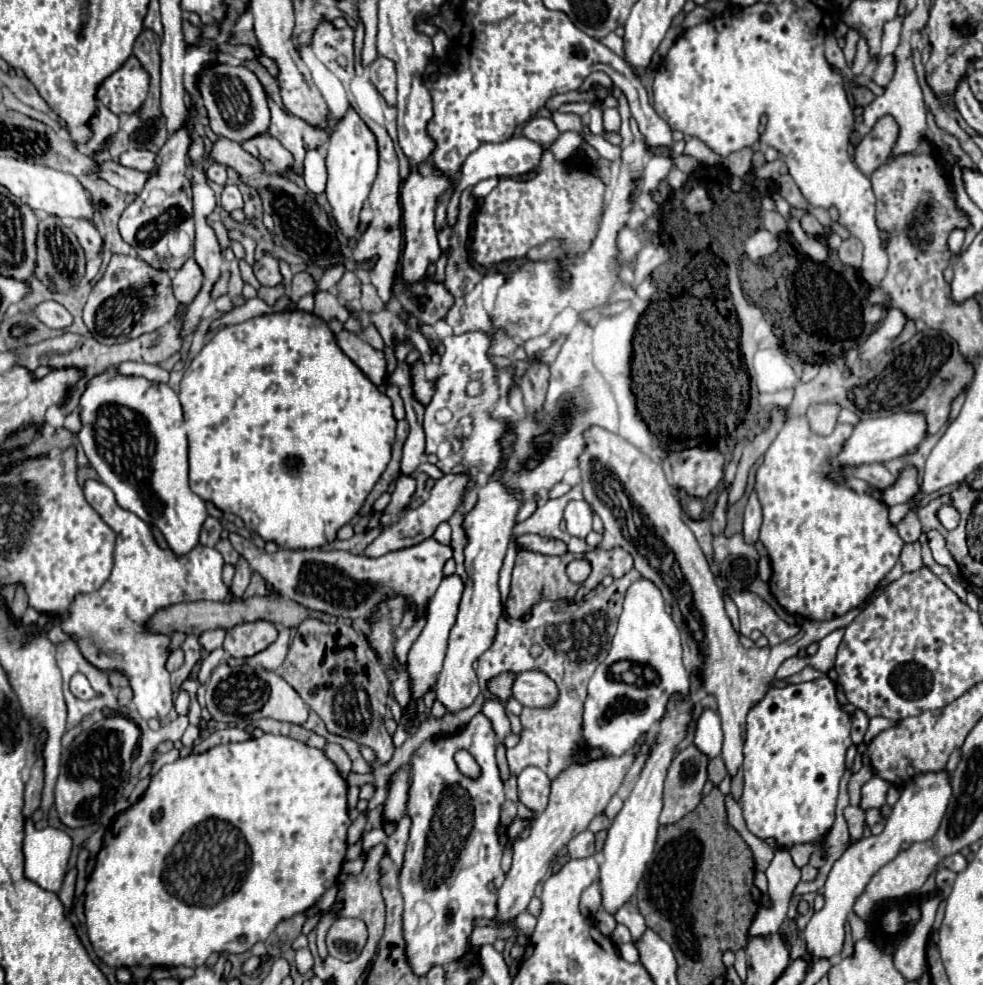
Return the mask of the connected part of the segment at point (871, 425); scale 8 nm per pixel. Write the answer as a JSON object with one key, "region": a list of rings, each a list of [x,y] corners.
{"region":[[[897,412],[897,414],[885,416],[885,418],[861,420],[855,426],[853,434],[845,440],[841,452],[831,456],[831,464],[833,464],[833,468],[843,468],[843,470],[859,468],[861,464],[885,464],[893,458],[907,454],[915,446],[919,446],[927,438],[925,428],[927,428],[925,418],[921,414],[909,414],[909,412]]]}

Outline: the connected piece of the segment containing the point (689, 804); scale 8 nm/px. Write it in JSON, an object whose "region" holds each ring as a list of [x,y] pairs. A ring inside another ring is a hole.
{"region":[[[687,746],[673,758],[665,778],[663,814],[667,814],[667,824],[681,820],[701,802],[705,782],[707,758],[695,746]]]}

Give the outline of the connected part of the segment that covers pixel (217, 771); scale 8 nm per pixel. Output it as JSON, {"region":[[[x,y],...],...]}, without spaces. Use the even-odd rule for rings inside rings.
{"region":[[[263,734],[261,738],[251,738],[251,740],[245,740],[245,742],[239,742],[239,744],[221,744],[221,746],[215,746],[215,748],[209,748],[207,752],[203,754],[189,754],[185,758],[179,758],[175,760],[173,764],[165,764],[153,778],[151,778],[151,784],[149,788],[145,790],[145,794],[127,810],[119,812],[111,826],[107,828],[105,836],[103,836],[103,846],[97,854],[97,862],[95,862],[95,868],[89,876],[89,882],[87,882],[87,888],[85,888],[85,904],[83,904],[83,910],[85,910],[85,918],[87,918],[87,936],[93,944],[93,950],[95,954],[111,968],[131,968],[131,966],[189,966],[189,968],[199,968],[201,964],[205,964],[205,960],[217,952],[217,954],[241,954],[241,952],[247,952],[251,950],[251,946],[255,942],[263,942],[267,940],[267,936],[275,930],[275,926],[281,922],[281,920],[287,920],[287,918],[293,918],[295,914],[299,912],[305,912],[307,908],[315,906],[317,900],[323,896],[323,892],[327,888],[331,888],[335,882],[337,882],[337,876],[341,872],[341,864],[343,864],[343,858],[345,858],[345,850],[347,850],[347,828],[349,828],[351,820],[349,820],[349,814],[347,814],[347,782],[341,778],[341,774],[337,772],[335,764],[323,754],[323,750],[317,750],[317,748],[309,748],[305,746],[303,742],[299,740],[293,740],[293,738],[287,738],[287,736],[275,736],[275,734]],[[239,936],[245,936],[245,942],[237,942]]]}

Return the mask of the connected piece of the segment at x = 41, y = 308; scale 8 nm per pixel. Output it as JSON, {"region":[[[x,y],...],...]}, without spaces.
{"region":[[[53,300],[37,304],[35,306],[35,316],[49,328],[67,328],[73,322],[71,314],[61,304],[57,304]]]}

